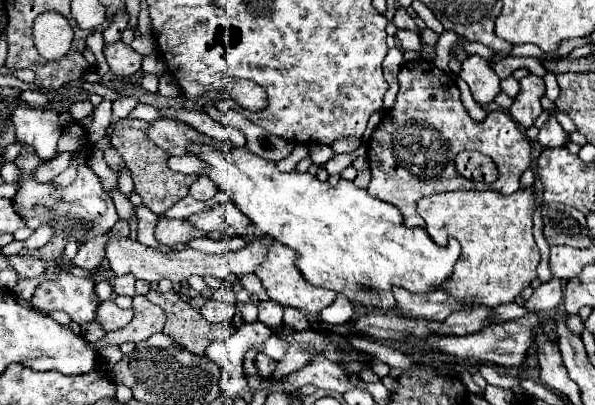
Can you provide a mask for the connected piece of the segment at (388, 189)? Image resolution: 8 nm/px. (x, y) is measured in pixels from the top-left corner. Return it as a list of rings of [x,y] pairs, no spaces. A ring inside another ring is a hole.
[[[418,58],[406,62],[400,68],[398,82],[400,90],[396,102],[384,112],[384,118],[370,138],[368,160],[372,182],[368,192],[400,208],[408,228],[422,226],[422,218],[416,212],[416,202],[422,196],[450,190],[492,188],[488,184],[472,182],[456,172],[454,158],[464,150],[478,150],[494,160],[500,176],[492,190],[512,194],[520,188],[520,176],[530,168],[530,142],[508,114],[496,110],[490,112],[482,124],[474,124],[460,102],[456,82],[430,60]]]

